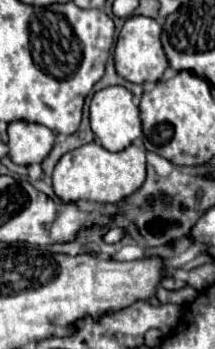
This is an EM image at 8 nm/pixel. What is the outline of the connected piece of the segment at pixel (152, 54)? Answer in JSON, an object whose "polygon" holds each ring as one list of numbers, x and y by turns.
{"polygon":[[129,17,119,33,115,45,115,69,121,77,131,83,157,83,163,77,163,71,169,67,167,57,161,47,161,25,149,17]]}

